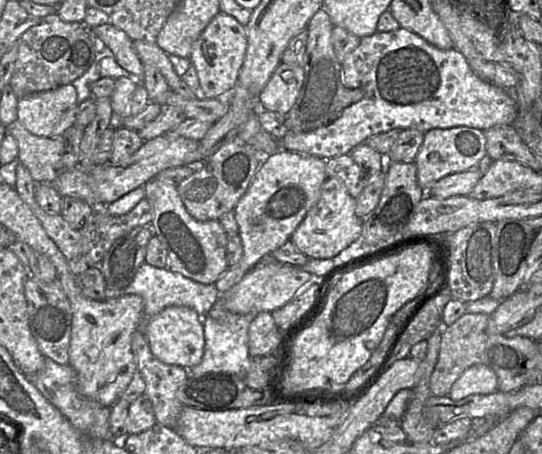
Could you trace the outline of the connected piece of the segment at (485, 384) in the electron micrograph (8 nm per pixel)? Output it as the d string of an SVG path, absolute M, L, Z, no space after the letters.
M472 365L453 383L448 396L459 401L470 395L487 395L497 390L495 372L484 365Z

